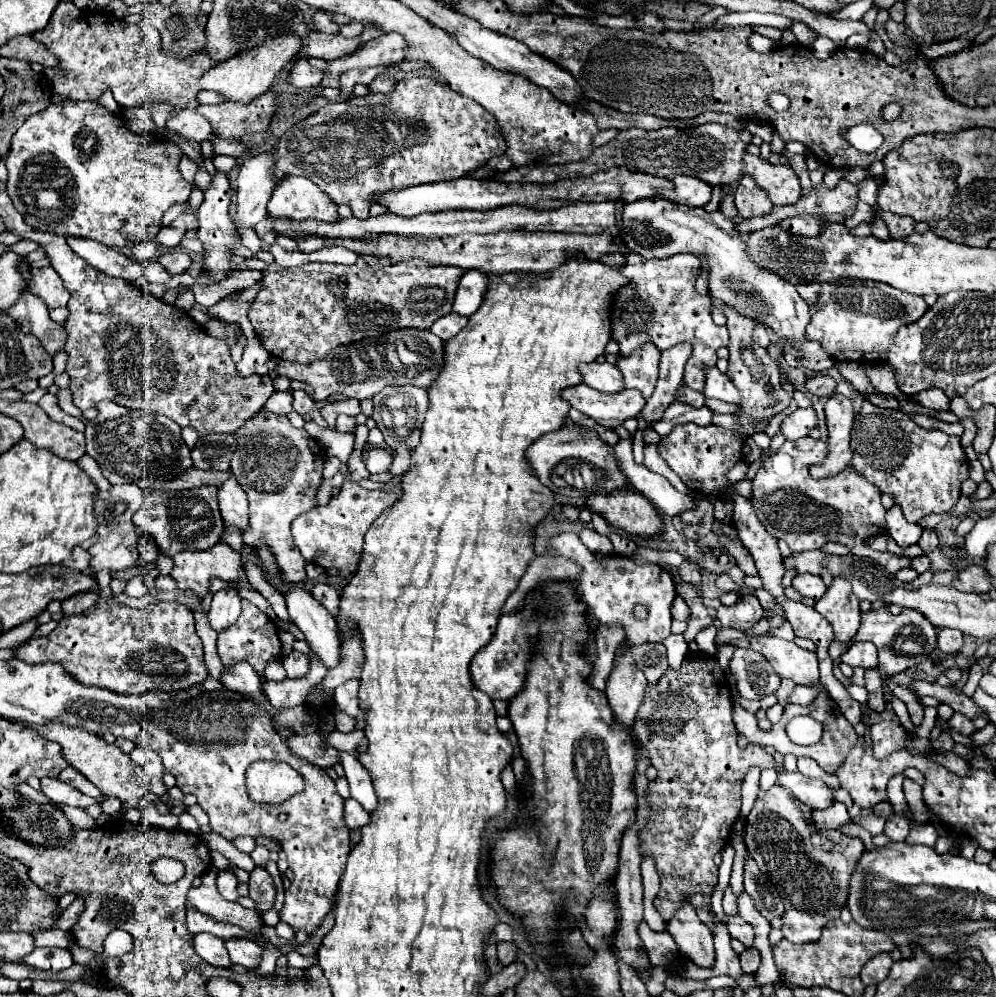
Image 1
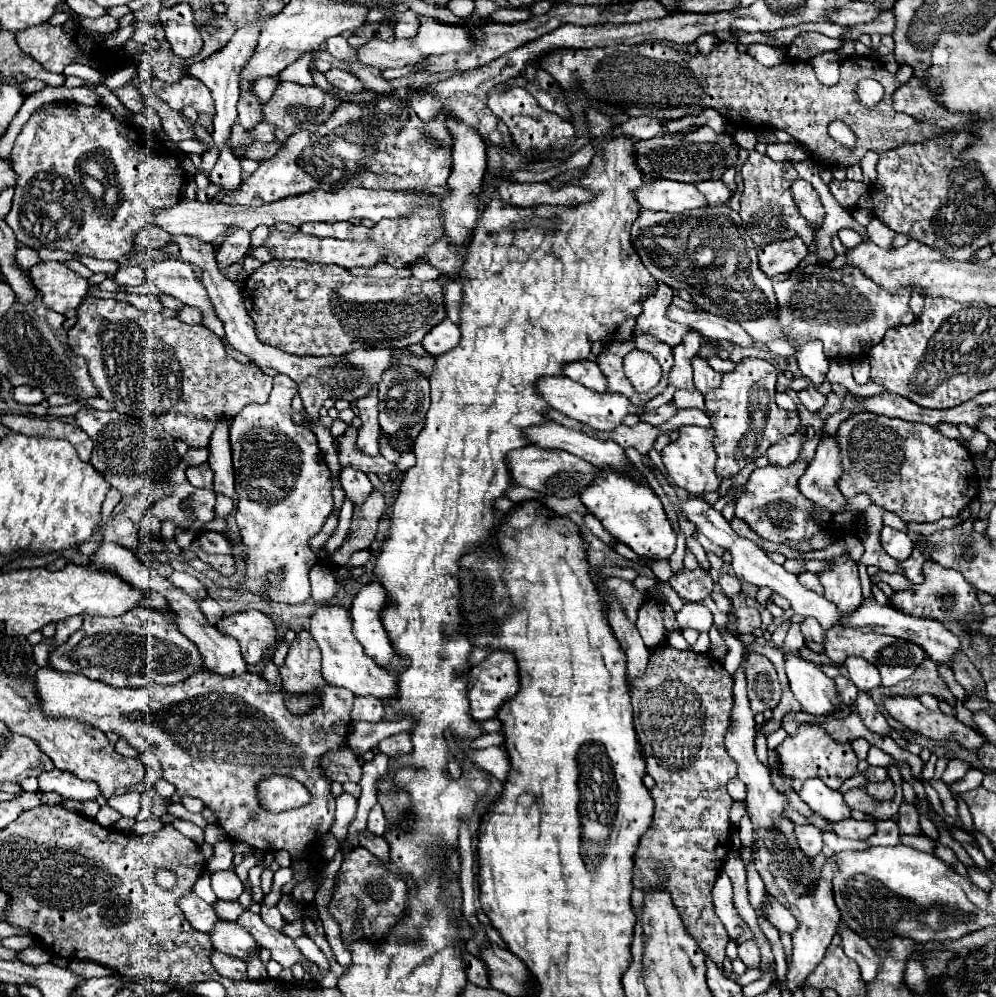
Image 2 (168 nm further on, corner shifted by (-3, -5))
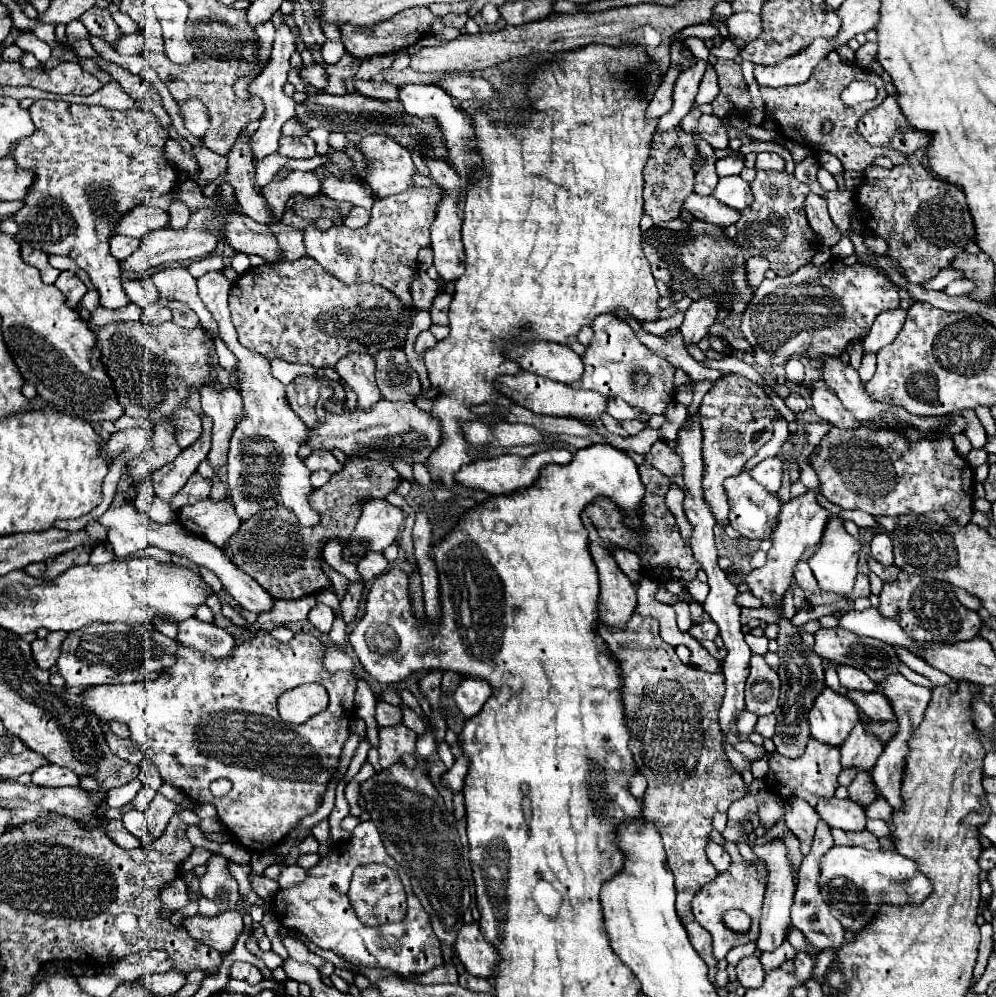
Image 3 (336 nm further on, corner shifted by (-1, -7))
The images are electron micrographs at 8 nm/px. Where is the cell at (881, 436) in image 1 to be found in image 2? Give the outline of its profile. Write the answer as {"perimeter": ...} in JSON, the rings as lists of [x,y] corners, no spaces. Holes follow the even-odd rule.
{"perimeter":[[[860,412],[840,424],[838,442],[844,460],[842,464],[846,468],[846,478],[838,480],[838,488],[842,490],[842,494],[848,498],[866,492],[870,494],[874,504],[886,508],[888,512],[894,512],[904,522],[936,522],[942,516],[958,516],[958,512],[978,496],[980,478],[968,450],[956,440],[942,436],[932,426],[912,424],[900,418],[878,416],[872,412]]]}

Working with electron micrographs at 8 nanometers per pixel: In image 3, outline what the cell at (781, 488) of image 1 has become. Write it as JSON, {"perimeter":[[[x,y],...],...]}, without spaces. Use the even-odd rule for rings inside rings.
{"perimeter":[[[740,472],[738,476],[726,478],[724,490],[730,504],[730,526],[738,530],[744,538],[762,540],[776,524],[776,518],[780,514],[780,500],[774,494],[768,494],[758,482],[752,482],[748,472]]]}

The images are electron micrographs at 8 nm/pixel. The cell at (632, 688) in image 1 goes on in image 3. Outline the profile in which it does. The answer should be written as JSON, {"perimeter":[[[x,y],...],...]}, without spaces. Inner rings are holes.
{"perimeter":[[[588,544],[590,556],[598,568],[600,596],[598,616],[608,626],[626,626],[636,608],[636,586],[618,568],[612,552],[600,544]]]}

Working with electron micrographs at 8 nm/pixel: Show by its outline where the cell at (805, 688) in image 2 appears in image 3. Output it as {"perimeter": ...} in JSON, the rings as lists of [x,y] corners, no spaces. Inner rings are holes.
{"perimeter":[[[824,688],[816,698],[808,720],[814,740],[838,748],[844,744],[850,730],[860,722],[860,714],[854,702],[830,688]]]}

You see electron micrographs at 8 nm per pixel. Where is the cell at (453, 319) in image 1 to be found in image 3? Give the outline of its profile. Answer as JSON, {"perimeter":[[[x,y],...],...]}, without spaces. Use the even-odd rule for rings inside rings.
{"perimeter":[[[424,330],[424,332],[418,334],[418,338],[416,338],[416,342],[414,342],[414,352],[422,356],[426,350],[430,350],[432,346],[436,346],[436,342],[438,342],[438,340],[432,336],[432,332],[430,332],[430,330]]]}

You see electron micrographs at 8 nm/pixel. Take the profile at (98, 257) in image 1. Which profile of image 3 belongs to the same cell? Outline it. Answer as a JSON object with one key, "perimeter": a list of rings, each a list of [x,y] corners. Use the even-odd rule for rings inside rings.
{"perimeter":[[[124,280],[124,292],[132,302],[142,306],[142,310],[150,308],[152,304],[158,302],[160,294],[156,286],[152,286],[152,280]]]}

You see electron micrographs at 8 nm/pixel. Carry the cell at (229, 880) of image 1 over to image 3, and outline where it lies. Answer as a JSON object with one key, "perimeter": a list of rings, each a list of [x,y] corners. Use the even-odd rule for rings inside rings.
{"perimeter":[[[212,854],[206,862],[206,874],[200,878],[200,892],[208,900],[214,900],[220,912],[236,910],[238,882],[228,870],[228,860],[222,854]]]}

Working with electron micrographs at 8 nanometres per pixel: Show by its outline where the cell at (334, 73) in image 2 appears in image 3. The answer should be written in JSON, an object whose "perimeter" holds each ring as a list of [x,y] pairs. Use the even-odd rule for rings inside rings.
{"perimeter":[[[356,80],[356,92],[370,96],[370,98],[380,98],[380,100],[398,100],[400,88],[388,84],[388,82],[372,82],[372,80]]]}

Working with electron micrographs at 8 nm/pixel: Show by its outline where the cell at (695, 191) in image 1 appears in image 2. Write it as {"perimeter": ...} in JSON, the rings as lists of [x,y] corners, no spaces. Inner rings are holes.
{"perimeter":[[[706,180],[706,182],[698,182],[696,184],[698,192],[706,198],[708,206],[720,206],[726,204],[732,196],[732,192],[724,186],[722,180]]]}

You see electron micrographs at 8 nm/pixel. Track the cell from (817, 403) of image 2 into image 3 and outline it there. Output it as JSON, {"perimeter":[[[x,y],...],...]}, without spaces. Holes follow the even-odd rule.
{"perimeter":[[[790,394],[788,398],[784,398],[784,402],[786,402],[786,406],[792,410],[792,412],[796,412],[796,414],[802,414],[802,412],[806,412],[806,400],[800,396],[800,394]]]}

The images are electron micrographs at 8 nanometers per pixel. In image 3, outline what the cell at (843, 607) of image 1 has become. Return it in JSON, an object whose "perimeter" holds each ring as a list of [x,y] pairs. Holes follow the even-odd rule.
{"perimeter":[[[834,516],[828,520],[828,526],[824,528],[822,540],[820,540],[820,548],[810,556],[808,564],[818,580],[818,584],[822,586],[822,590],[830,590],[836,594],[848,594],[852,592],[854,586],[854,578],[856,578],[856,564],[858,564],[858,552],[860,552],[860,540],[856,540],[852,534],[846,532],[844,528],[844,520]]]}

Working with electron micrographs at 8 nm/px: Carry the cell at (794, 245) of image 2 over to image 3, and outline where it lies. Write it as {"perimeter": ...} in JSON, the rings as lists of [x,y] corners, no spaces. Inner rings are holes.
{"perimeter":[[[754,256],[754,258],[748,258],[746,260],[746,280],[748,280],[748,286],[756,288],[760,286],[760,282],[764,280],[764,272],[768,270],[768,260],[762,258],[762,256]]]}

